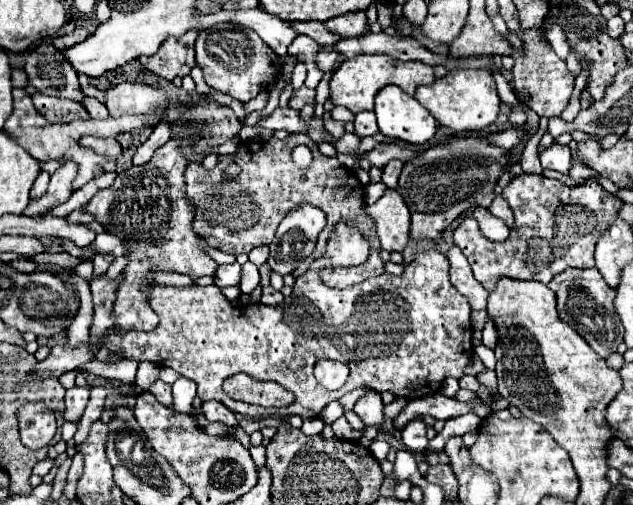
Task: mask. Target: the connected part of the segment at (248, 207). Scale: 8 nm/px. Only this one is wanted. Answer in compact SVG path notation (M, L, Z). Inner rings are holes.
M290 134L286 140L270 138L270 140L240 142L236 154L220 156L220 162L214 170L204 170L200 164L192 162L186 168L186 184L188 184L186 192L188 192L190 200L194 200L194 204L198 206L194 230L198 230L198 234L202 238L206 238L206 242L212 248L218 248L218 250L222 250L226 254L234 254L234 256L238 256L242 252L248 254L252 248L272 242L278 224L290 210L294 210L296 206L302 206L302 204L312 204L312 206L318 206L326 214L328 224L319 234L312 254L302 260L292 272L295 278L303 275L311 263L324 254L329 234L332 234L332 228L340 220L352 222L370 242L370 256L362 264L362 280L384 272L384 262L378 256L380 244L376 238L374 220L364 214L364 194L366 194L364 186L360 184L356 174L352 170L346 170L344 166L340 166L336 158L322 156L318 146L308 136ZM296 144L306 144L312 150L312 154L314 154L312 166L296 168L292 164L290 152ZM228 162L238 162L242 168L240 176L234 180L222 178L222 172L228 166ZM254 206L256 206L256 222L254 222Z

